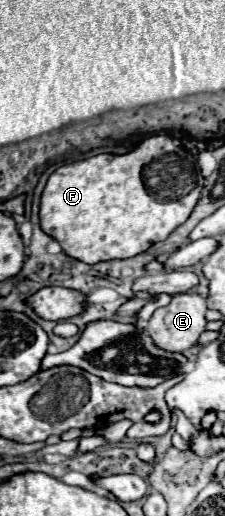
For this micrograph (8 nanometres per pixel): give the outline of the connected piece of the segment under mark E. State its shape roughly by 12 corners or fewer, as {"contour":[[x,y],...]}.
{"contour":[[172,296],[150,322],[152,340],[170,352],[198,344],[206,298]]}

